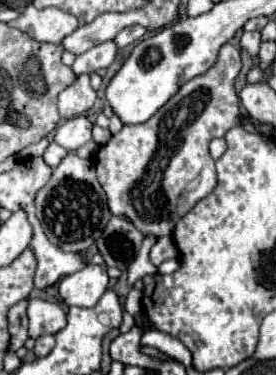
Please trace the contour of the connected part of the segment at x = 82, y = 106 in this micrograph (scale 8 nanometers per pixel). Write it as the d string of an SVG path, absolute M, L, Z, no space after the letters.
M80 75L76 83L64 89L58 97L60 117L70 119L70 117L82 115L94 105L94 101L96 101L96 91L92 89L88 75Z

